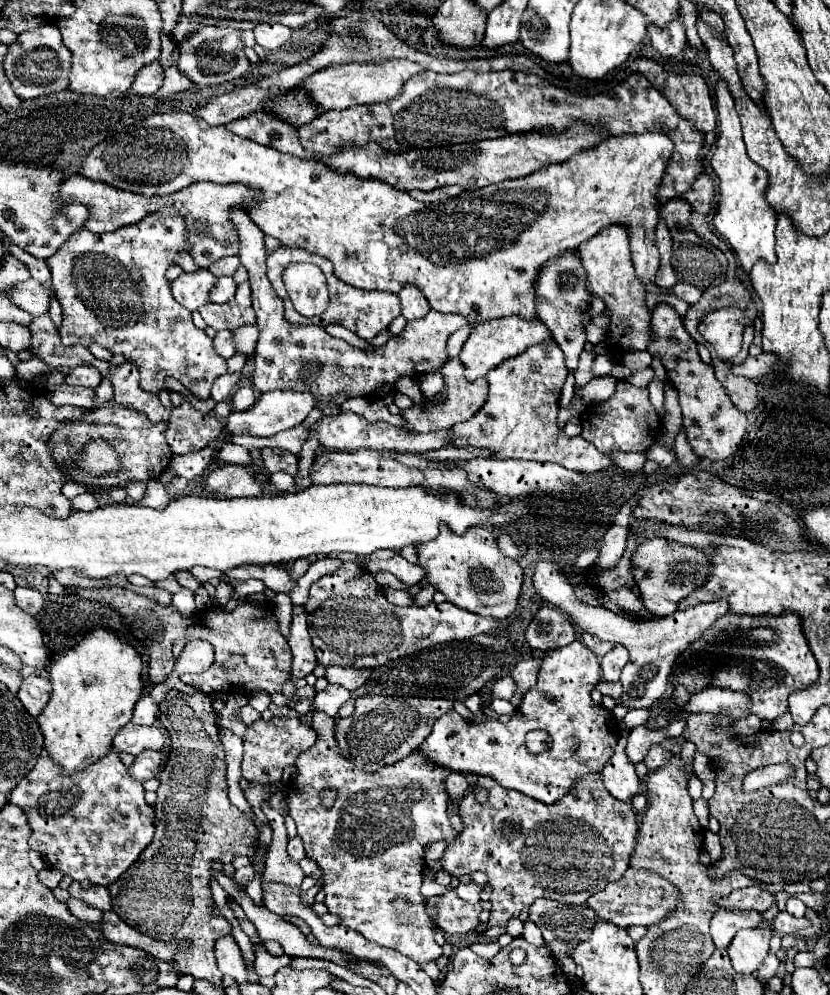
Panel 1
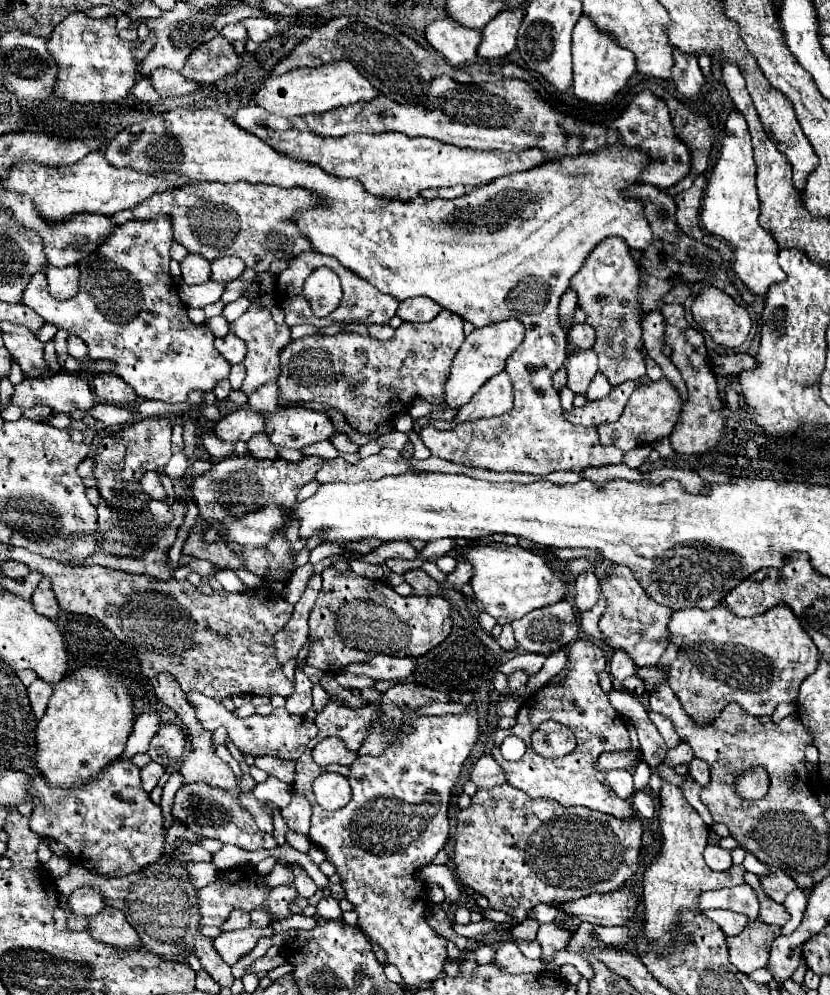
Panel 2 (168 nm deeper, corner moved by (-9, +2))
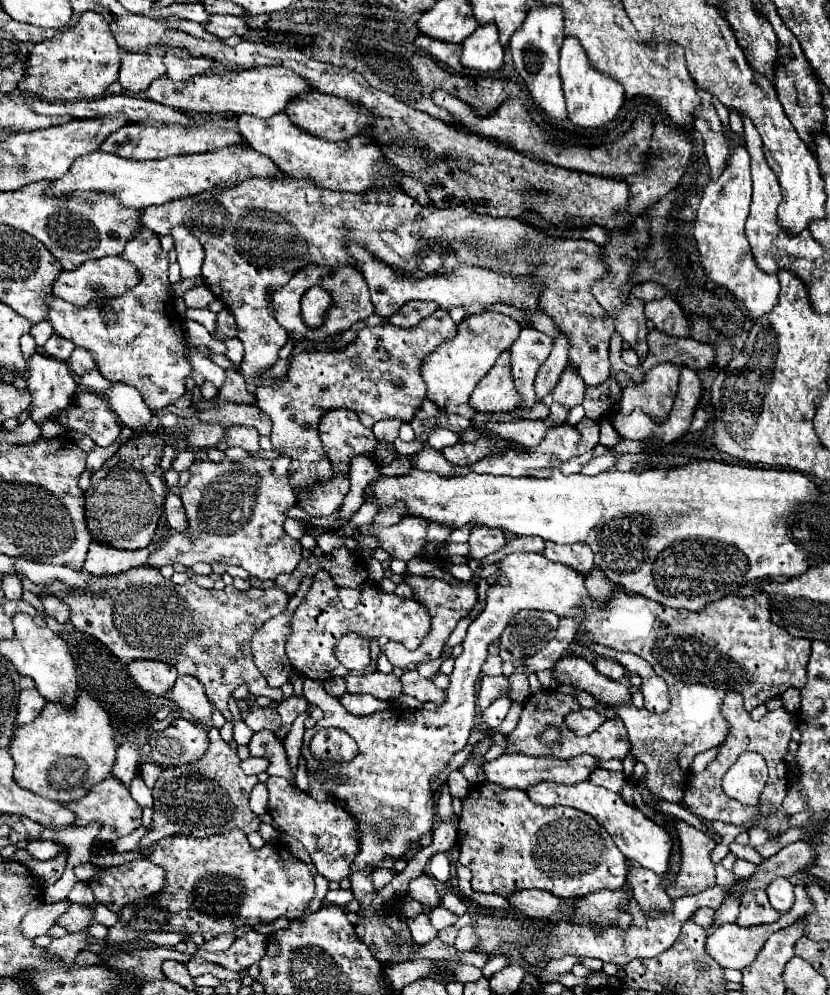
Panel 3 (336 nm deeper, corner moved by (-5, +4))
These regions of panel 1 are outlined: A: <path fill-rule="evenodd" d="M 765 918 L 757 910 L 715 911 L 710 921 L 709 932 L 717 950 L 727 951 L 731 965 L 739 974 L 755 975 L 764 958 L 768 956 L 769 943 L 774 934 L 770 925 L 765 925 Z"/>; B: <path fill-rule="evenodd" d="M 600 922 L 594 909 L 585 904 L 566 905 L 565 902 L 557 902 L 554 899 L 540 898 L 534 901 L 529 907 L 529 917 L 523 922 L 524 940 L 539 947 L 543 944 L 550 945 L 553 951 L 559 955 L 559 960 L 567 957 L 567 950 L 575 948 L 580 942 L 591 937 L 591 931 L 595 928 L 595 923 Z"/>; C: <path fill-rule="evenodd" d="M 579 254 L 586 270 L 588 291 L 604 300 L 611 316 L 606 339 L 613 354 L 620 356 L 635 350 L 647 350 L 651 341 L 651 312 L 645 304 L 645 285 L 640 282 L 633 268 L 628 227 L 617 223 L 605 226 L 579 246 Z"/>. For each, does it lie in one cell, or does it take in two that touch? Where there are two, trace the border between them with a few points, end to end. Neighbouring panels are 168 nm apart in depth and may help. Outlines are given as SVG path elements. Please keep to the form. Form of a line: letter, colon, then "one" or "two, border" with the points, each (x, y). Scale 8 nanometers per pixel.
A: two, border (765, 925), (740, 929), (729, 942), (727, 950)
B: two, border (530, 917), (530, 920), (541, 931), (545, 942)
C: one

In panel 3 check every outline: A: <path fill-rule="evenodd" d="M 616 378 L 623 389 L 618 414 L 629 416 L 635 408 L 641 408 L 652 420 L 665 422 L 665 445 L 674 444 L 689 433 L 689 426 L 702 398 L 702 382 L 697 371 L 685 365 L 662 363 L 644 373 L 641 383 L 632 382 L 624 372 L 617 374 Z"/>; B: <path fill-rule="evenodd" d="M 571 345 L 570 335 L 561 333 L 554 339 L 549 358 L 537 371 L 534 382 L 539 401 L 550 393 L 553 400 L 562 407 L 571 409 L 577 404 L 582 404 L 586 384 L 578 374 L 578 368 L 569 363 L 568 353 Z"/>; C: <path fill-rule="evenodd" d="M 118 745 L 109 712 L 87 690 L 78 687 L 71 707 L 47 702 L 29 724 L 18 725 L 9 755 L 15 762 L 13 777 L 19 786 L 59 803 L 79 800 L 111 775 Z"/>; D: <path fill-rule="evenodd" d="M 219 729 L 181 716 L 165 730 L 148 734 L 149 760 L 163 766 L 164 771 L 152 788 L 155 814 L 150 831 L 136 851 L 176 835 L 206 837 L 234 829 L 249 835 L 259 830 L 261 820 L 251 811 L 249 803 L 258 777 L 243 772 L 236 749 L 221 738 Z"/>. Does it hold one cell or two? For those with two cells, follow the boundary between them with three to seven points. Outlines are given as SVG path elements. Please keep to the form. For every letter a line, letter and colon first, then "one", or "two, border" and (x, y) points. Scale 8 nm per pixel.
A: two, border (682, 366), (680, 368), (676, 394), (665, 421)
B: two, border (568, 362), (560, 378), (550, 393)
C: one
D: two, border (207, 726), (206, 750), (199, 757), (182, 765), (169, 765), (163, 768)

